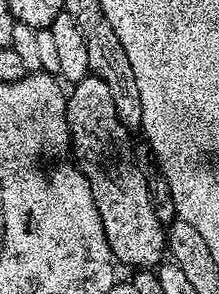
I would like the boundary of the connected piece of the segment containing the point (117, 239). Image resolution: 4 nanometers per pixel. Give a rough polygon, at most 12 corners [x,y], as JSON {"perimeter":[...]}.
{"perimeter":[[71,86],[72,160],[90,183],[113,258],[136,271],[166,257],[114,98]]}

